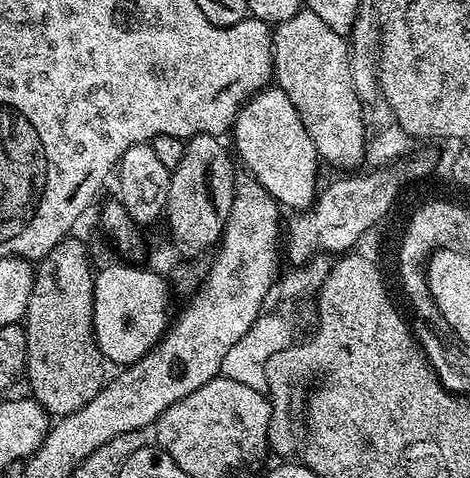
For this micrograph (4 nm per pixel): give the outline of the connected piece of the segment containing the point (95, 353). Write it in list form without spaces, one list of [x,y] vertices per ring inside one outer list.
[[[74,237],[57,243],[36,264],[33,288],[23,316],[26,335],[27,378],[33,386],[32,398],[42,404],[50,416],[69,415],[87,405],[106,386],[101,346],[93,331],[93,281],[95,267],[89,264],[89,251]]]

